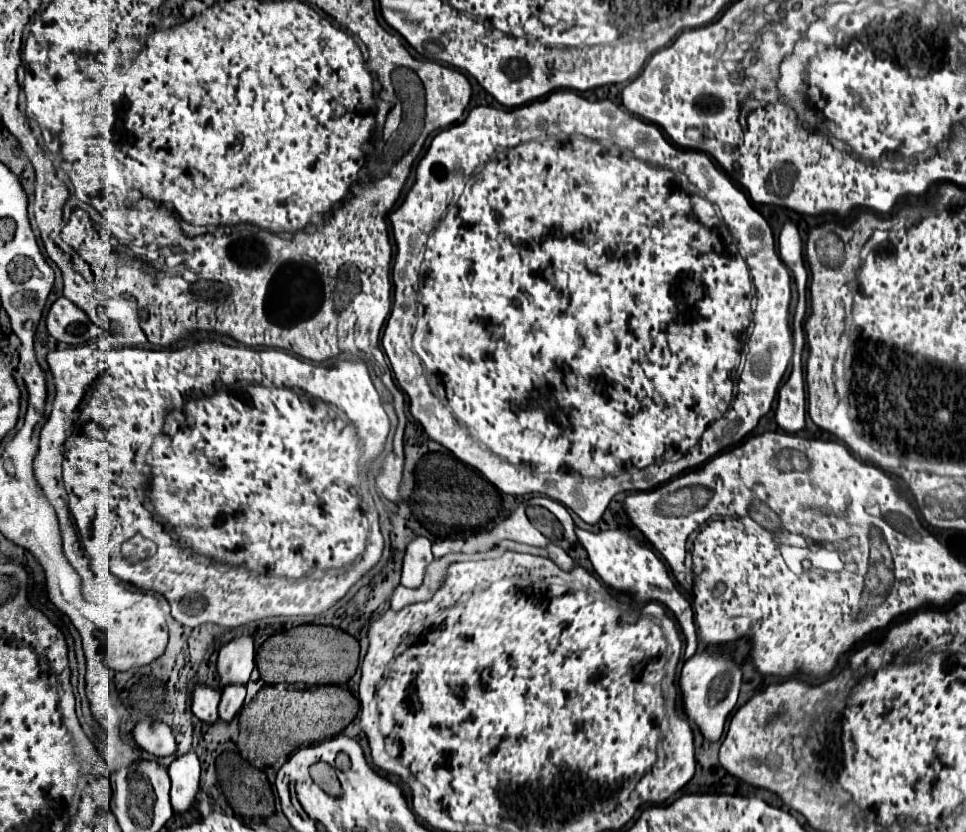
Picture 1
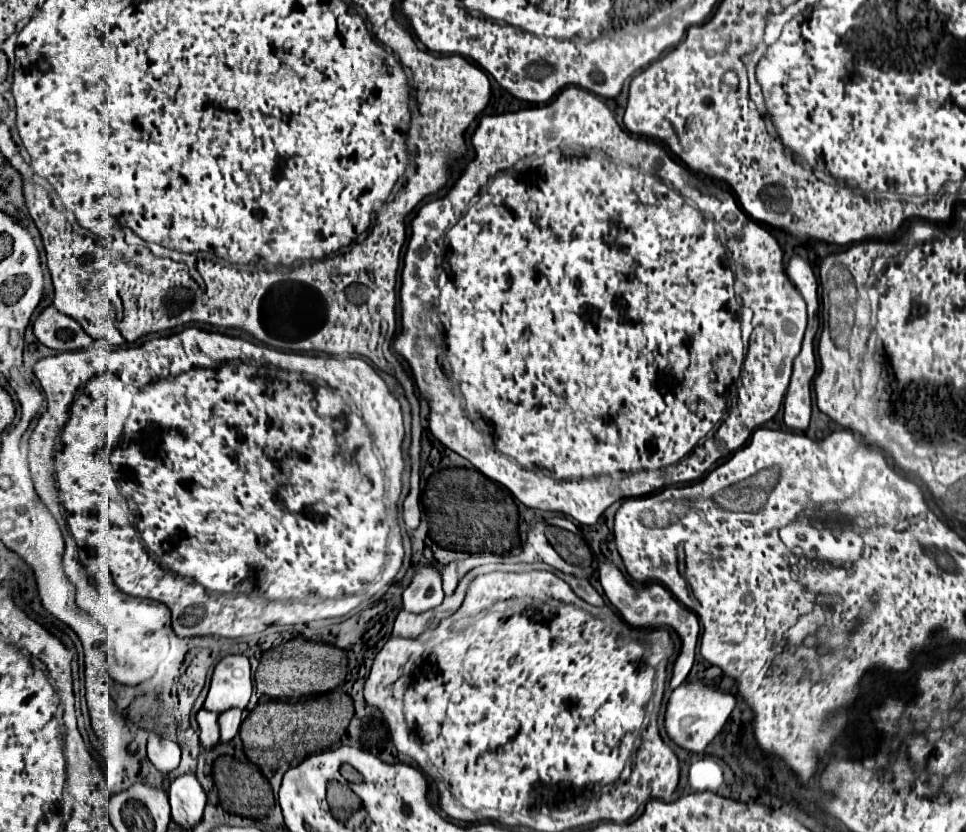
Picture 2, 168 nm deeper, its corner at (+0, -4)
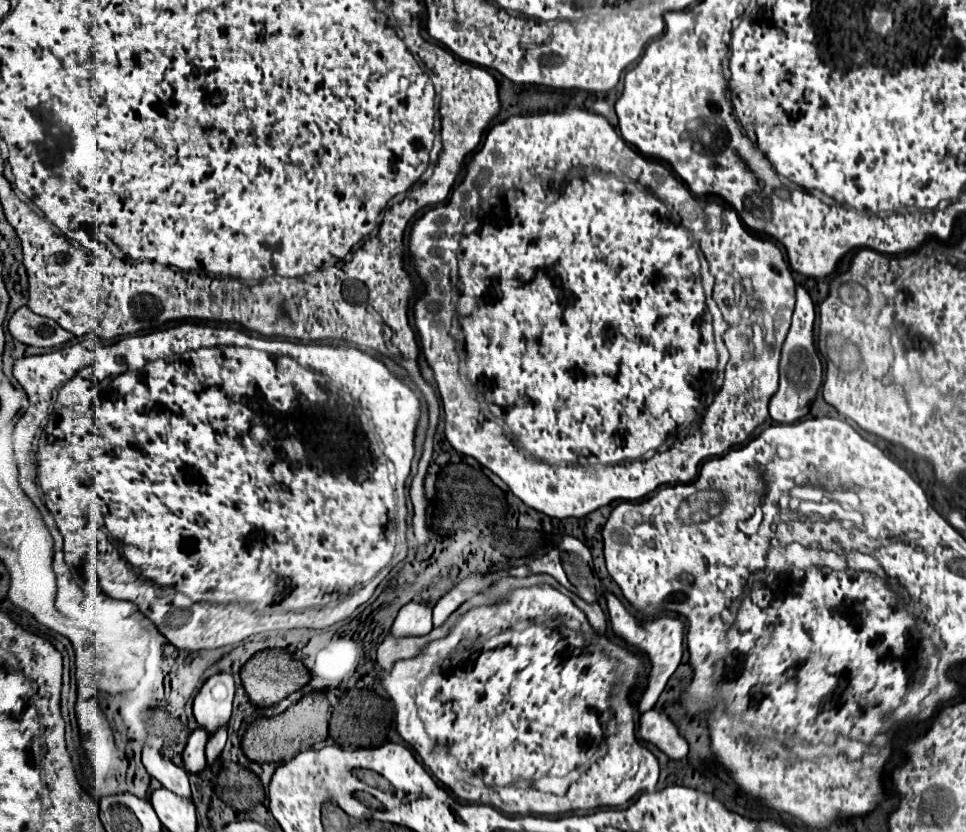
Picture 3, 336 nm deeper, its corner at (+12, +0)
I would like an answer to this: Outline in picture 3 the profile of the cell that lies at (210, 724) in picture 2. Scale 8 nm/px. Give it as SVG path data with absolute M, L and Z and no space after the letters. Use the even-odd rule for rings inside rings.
M196 727L186 743L186 749L182 753L184 759L184 767L190 773L200 773L206 767L206 755L204 755L204 747L208 741L208 731L204 731L204 727Z

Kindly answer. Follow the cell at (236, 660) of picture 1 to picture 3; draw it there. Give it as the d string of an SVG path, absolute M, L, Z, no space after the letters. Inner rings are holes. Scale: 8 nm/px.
M232 673L212 675L194 697L194 717L196 721L210 731L214 731L220 723L228 723L232 713L236 685Z

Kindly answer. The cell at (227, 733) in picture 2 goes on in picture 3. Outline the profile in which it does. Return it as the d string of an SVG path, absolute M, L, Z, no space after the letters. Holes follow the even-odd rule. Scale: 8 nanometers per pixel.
M222 725L222 727L218 727L212 735L210 735L210 739L208 739L208 745L206 745L206 759L208 759L208 763L214 763L216 761L216 757L222 753L222 749L224 749L224 743L226 743L226 725Z

